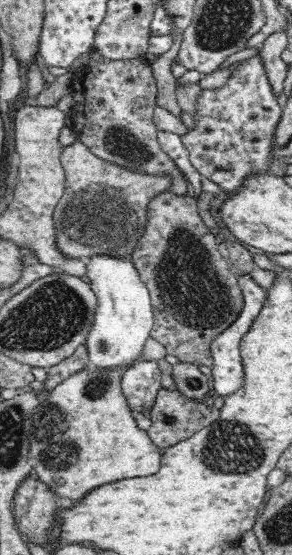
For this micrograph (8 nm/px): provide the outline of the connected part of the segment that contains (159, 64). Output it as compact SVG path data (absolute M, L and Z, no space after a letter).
M179 38L174 40L171 49L150 64L150 67L152 67L152 77L156 79L158 93L156 104L166 108L166 110L172 112L178 118L180 118L182 108L175 96L176 78L171 72L171 64L179 54L181 43L182 41Z

